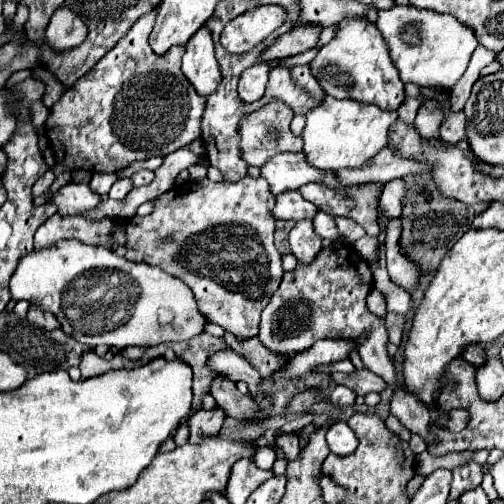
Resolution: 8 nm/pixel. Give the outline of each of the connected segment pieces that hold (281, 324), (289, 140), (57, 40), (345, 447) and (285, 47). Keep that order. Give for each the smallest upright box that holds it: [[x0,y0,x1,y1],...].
[[259,241,429,441],[239,103,303,168],[43,7,87,51],[327,421,359,455],[263,27,321,61]]

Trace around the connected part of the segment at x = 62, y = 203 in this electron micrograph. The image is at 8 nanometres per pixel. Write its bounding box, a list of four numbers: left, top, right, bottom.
[53,183,99,217]

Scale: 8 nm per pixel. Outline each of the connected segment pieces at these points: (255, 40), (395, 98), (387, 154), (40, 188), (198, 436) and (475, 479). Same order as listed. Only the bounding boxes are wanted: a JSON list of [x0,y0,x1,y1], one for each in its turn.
[[221,5,287,53],[311,19,405,111],[337,147,427,185],[33,171,55,197],[187,407,227,443],[447,463,483,501]]

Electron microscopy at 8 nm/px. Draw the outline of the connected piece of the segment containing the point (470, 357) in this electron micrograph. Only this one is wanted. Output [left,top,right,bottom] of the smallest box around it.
[465,345,485,367]

